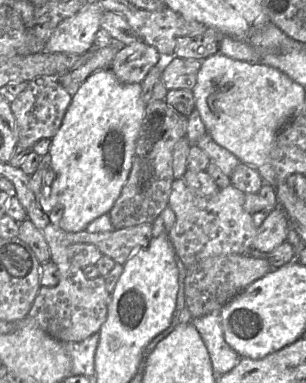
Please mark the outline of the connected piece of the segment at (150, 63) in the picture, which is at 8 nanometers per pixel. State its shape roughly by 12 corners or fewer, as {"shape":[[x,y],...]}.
{"shape":[[138,41],[121,45],[110,69],[122,83],[141,83],[164,58]]}

